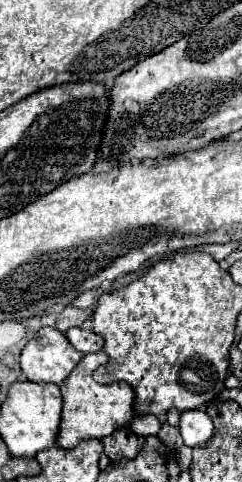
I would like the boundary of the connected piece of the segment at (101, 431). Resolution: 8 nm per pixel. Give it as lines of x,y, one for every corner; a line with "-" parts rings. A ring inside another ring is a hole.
94,352
86,354
82,362
72,370
72,374
60,384
62,398
64,398
64,410
62,410
62,424
58,434
58,444
62,448
74,448
82,440
88,438
104,438
112,434
116,428
126,426
132,422
138,414
134,410
134,390
126,382
120,381
112,384
98,384
92,378
92,372
108,362
106,352

